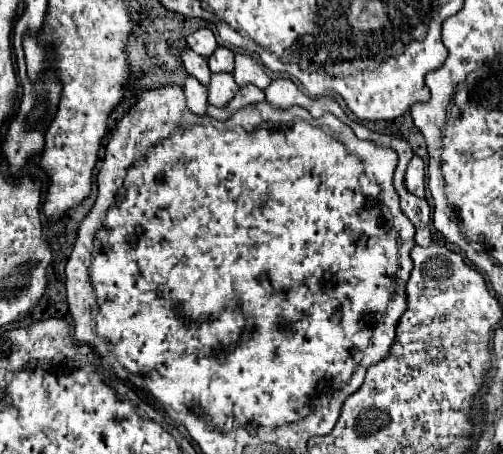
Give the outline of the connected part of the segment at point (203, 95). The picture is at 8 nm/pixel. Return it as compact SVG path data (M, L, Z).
M192 75L186 77L186 83L184 83L184 93L186 93L186 101L188 101L188 107L194 111L194 113L206 113L206 103L208 103L208 93L206 93L206 87L200 85L198 81L194 81Z

